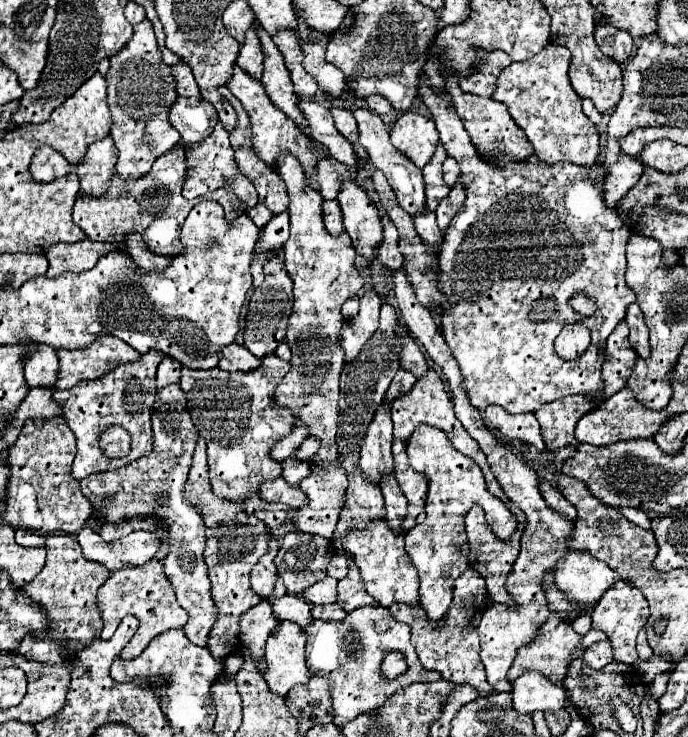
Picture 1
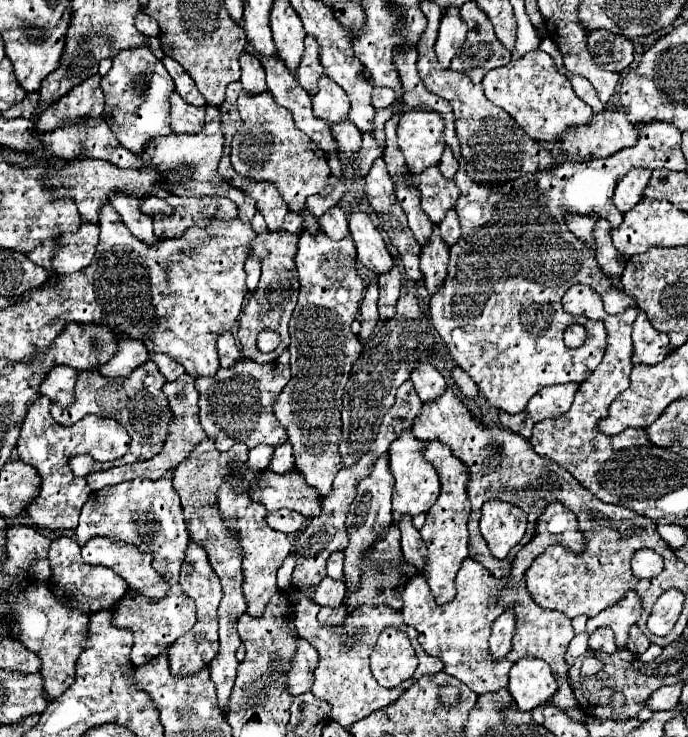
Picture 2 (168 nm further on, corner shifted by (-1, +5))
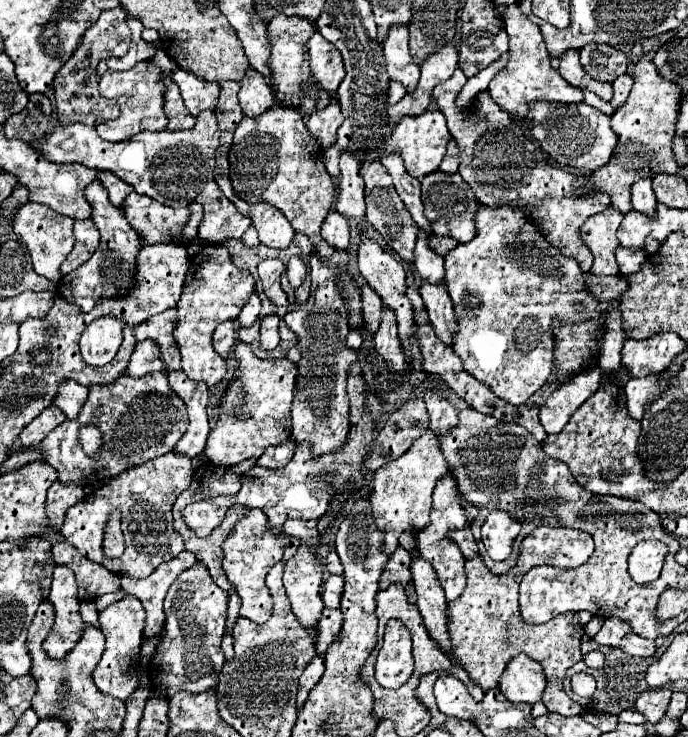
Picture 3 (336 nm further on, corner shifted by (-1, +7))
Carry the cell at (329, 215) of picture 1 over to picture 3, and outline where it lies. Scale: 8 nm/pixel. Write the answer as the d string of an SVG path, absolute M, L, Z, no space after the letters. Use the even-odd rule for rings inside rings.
M330 211L326 215L326 221L322 223L322 237L334 249L348 249L350 227L348 227L346 217L344 215L338 215L336 211Z

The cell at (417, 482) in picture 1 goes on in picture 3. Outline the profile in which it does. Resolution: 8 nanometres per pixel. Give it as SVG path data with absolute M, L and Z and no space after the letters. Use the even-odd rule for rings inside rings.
M426 433L422 437L418 437L410 449L394 459L388 461L386 465L382 465L372 479L372 511L376 515L376 525L380 529L386 531L386 553L394 553L394 549L398 547L398 537L404 531L414 531L418 533L422 527L426 527L430 523L430 509L432 509L432 489L436 485L436 481L448 471L446 459L440 451L436 433Z

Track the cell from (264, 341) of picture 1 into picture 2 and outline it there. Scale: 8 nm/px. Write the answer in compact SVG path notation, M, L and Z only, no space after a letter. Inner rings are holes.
M264 231L264 233L258 235L258 239L254 239L254 243L250 243L250 255L260 261L262 275L260 275L258 291L250 297L250 301L248 301L244 313L242 313L236 339L240 343L242 355L256 361L256 363L260 363L260 365L274 363L290 343L288 321L290 321L290 315L294 311L294 305L296 305L296 299L298 299L298 289L300 289L298 271L294 267L294 255L298 251L296 247L298 247L298 233L288 233L288 231L280 231L280 233ZM262 329L274 329L274 331L278 331L282 335L282 343L280 343L280 347L276 351L272 351L272 353L260 353L258 351L256 335Z

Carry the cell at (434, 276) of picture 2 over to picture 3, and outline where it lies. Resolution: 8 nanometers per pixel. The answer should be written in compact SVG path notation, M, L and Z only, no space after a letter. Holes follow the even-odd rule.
M422 281L420 287L420 295L424 299L430 323L436 331L436 335L452 345L452 335L456 329L456 319L454 319L454 311L452 311L452 301L446 289L446 281L438 281L438 283L430 283L430 281Z

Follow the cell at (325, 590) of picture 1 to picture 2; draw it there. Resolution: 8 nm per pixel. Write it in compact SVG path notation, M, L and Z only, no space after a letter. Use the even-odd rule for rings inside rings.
M324 577L314 591L314 601L322 607L338 607L344 603L344 593L346 593L346 587L342 581Z

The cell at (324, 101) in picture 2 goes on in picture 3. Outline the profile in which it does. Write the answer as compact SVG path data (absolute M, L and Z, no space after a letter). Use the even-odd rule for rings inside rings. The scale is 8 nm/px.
M332 97L324 109L312 113L306 119L306 127L318 139L318 143L322 147L330 147L330 145L334 145L334 137L336 137L338 127L342 125L342 121L344 121L344 115L340 111L340 103L336 97Z

